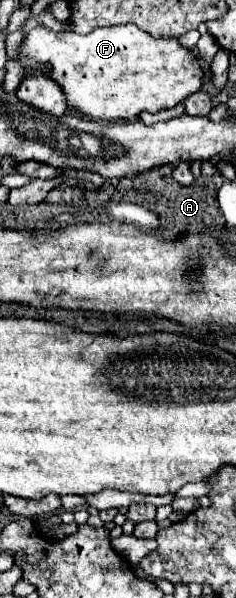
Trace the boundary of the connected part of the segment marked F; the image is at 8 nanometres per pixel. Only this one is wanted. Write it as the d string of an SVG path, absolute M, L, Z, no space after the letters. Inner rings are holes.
M118 25L118 27L98 27L88 35L78 33L52 33L46 27L36 27L22 41L18 51L18 63L28 73L46 73L40 69L42 63L50 63L52 71L46 73L52 77L66 93L68 107L84 115L90 115L100 121L132 121L140 113L158 113L162 109L176 107L182 99L202 89L206 73L198 57L180 45L178 37L150 37L150 33L138 29L136 25Z

